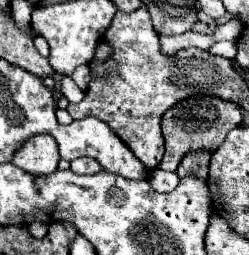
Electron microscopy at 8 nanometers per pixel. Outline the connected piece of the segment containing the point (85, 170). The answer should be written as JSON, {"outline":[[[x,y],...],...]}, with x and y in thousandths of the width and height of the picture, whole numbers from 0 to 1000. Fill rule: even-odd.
{"outline":[[[305,620],[281,643],[289,643],[289,675],[305,682],[386,682],[410,667],[378,620]]]}

